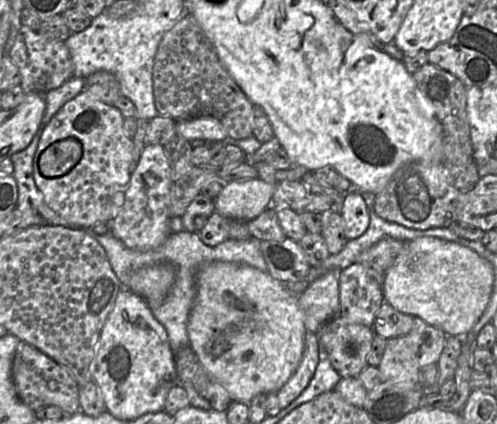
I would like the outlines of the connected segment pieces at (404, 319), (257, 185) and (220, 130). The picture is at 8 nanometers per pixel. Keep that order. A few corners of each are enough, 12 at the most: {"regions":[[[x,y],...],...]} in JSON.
{"regions":[[[384,301],[372,327],[389,339],[407,335],[414,316]],[[277,181],[224,183],[216,211],[250,221],[270,207]],[[213,116],[177,121],[187,141],[223,141],[225,127]]]}

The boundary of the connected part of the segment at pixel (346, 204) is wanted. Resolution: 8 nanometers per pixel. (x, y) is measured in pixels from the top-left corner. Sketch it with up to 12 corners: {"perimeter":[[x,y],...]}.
{"perimeter":[[358,190],[342,197],[348,240],[367,230],[370,214]]}

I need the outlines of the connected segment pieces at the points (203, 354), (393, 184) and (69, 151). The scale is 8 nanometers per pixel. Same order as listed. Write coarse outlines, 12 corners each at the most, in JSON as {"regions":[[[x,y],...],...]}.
{"regions":[[[249,265],[197,271],[190,347],[233,402],[302,359],[299,297]],[[426,63],[412,74],[439,152],[402,165],[375,194],[384,220],[457,223],[481,178],[467,87]],[[76,138],[51,144],[40,156],[48,178],[71,171],[83,154]]]}

